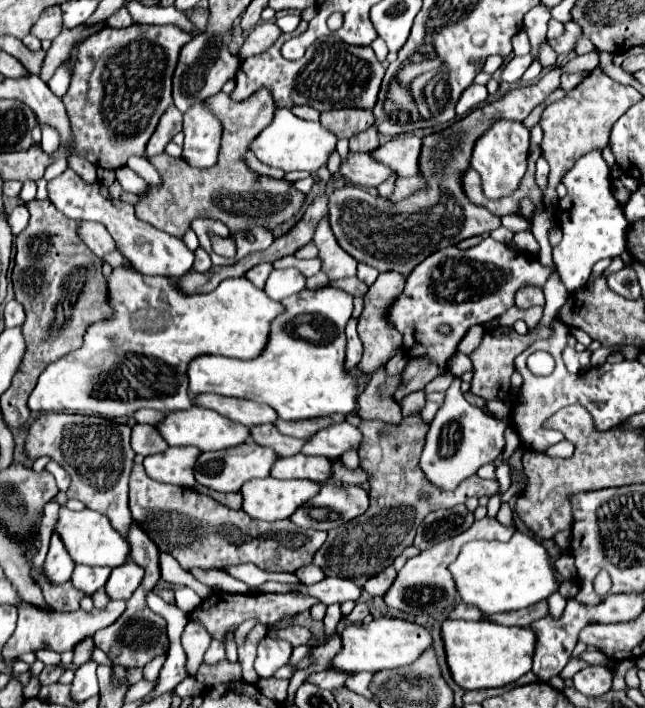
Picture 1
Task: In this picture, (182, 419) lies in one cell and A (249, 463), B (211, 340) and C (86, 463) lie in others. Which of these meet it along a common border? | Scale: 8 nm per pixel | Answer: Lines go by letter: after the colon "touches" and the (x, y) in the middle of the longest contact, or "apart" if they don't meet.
A: touches (225, 448)
B: touches (180, 409)
C: apart

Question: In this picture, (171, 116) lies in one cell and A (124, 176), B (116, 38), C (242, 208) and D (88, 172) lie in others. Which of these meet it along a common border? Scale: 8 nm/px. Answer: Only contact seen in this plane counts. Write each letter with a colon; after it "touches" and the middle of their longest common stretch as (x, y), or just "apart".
A: apart
B: touches (156, 128)
C: touches (155, 155)
D: apart

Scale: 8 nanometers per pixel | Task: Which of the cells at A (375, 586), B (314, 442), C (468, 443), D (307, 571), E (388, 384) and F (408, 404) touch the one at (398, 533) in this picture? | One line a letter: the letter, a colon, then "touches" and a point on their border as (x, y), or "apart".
A: touches (375, 574)
B: touches (361, 436)
C: touches (424, 472)
D: touches (319, 568)
E: touches (383, 421)
F: touches (411, 415)

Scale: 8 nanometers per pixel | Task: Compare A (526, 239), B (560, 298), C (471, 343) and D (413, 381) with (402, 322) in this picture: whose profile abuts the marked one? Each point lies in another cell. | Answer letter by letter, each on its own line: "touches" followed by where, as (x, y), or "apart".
A: touches (520, 250)
B: touches (547, 279)
C: touches (465, 335)
D: touches (435, 366)

